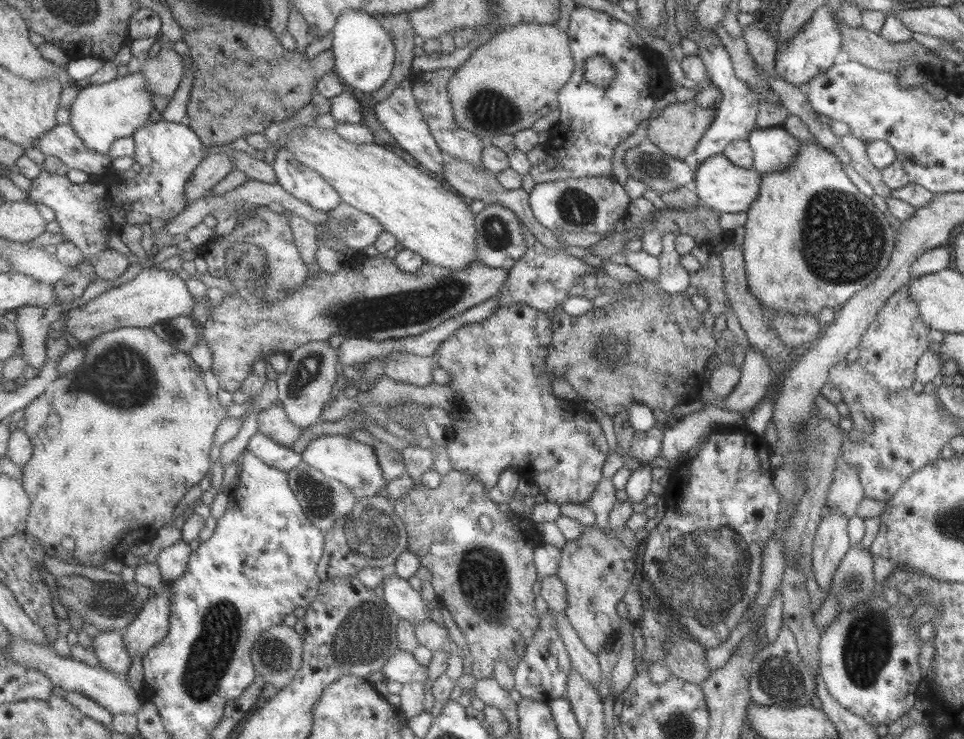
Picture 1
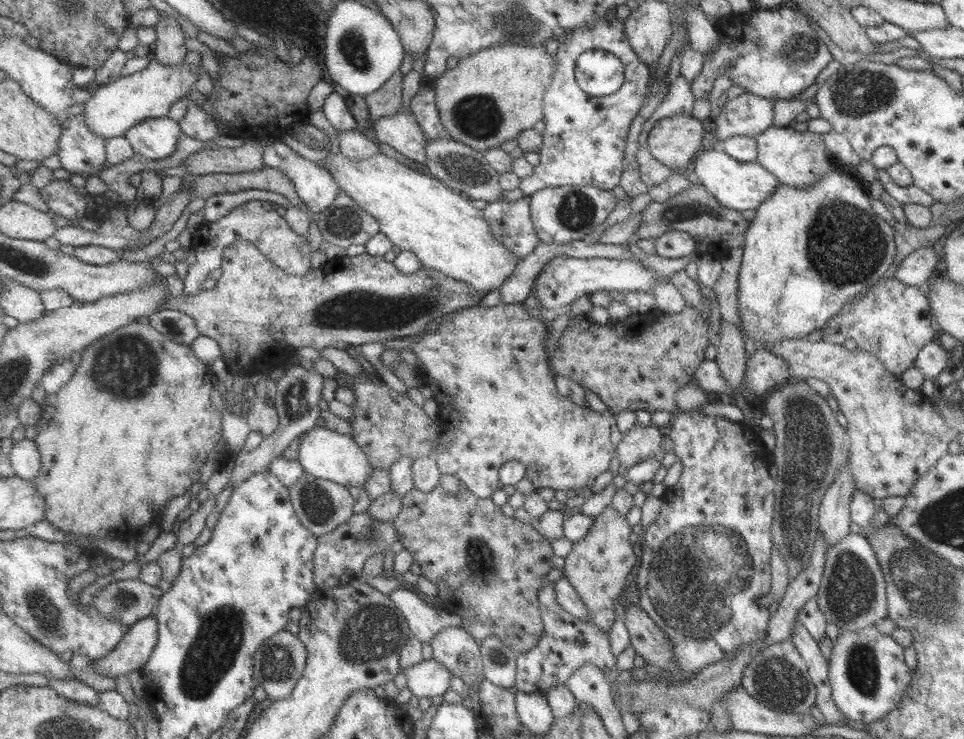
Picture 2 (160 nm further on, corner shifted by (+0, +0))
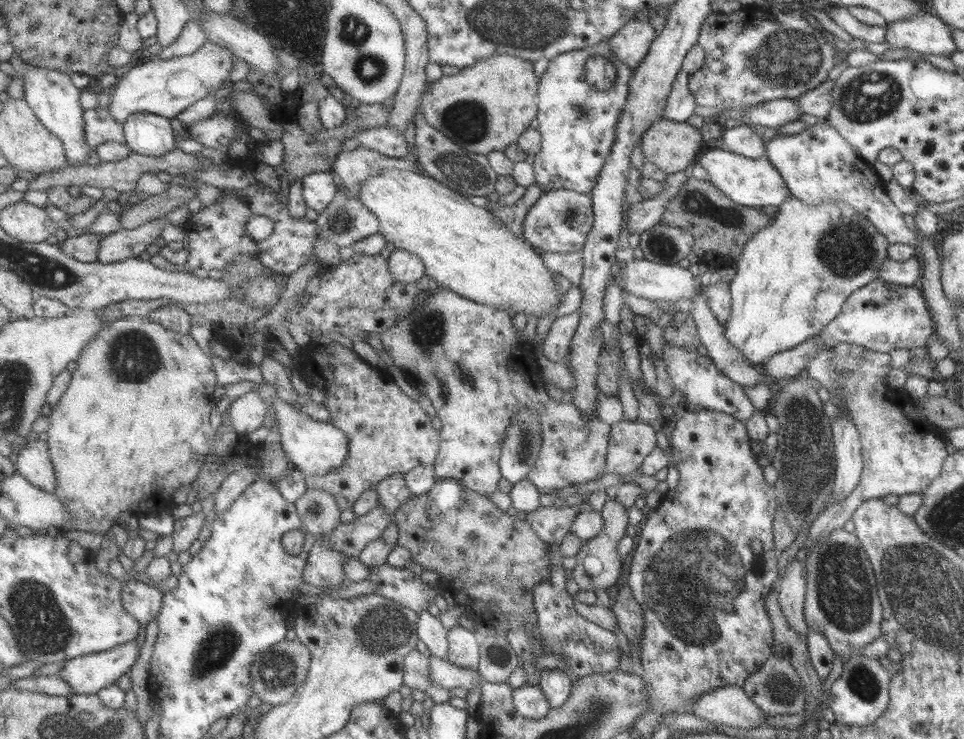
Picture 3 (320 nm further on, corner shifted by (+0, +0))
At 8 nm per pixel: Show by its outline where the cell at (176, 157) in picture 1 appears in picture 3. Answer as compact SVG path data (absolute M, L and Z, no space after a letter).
M138 112L124 122L128 146L135 153L160 157L177 149L173 122L153 113Z

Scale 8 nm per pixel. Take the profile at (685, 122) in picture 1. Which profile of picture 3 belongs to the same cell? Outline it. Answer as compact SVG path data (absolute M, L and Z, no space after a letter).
M665 118L649 126L639 143L644 160L666 174L689 170L707 146L698 128Z

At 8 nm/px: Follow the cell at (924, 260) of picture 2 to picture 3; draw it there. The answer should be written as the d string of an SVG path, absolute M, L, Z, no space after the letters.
M912 255L904 262L895 262L885 259L879 266L877 279L887 283L911 286L917 284L921 274L921 260L918 256Z

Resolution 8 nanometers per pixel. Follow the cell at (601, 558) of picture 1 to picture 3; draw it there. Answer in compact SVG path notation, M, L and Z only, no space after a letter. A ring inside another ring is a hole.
M616 498L613 500L607 499L604 502L601 511L599 512L604 522L604 525L600 530L600 534L590 538L587 541L583 541L583 546L578 550L578 553L575 556L576 565L571 572L571 576L580 590L594 591L598 588L606 590L611 585L615 584L615 582L617 582L617 577L621 572L621 558L624 556L619 557L616 551L616 546L619 542L619 539L625 535L625 528L627 528L628 525L626 513L626 508L620 502L617 502ZM587 556L595 556L595 558L598 558L599 562L601 562L602 571L599 572L597 576L590 576L583 569L583 560L585 560Z

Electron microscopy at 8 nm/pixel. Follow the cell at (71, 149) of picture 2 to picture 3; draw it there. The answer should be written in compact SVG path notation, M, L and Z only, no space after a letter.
M109 106L88 109L84 115L86 139L92 150L109 141L120 142L121 144L127 143L124 123L116 120Z

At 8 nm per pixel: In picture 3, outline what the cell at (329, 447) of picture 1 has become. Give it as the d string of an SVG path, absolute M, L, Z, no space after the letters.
M277 396L274 397L271 406L275 410L277 420L278 443L297 470L307 475L322 475L342 465L342 460L347 456L348 440L345 433L336 425L313 420L305 413L298 413L290 404Z

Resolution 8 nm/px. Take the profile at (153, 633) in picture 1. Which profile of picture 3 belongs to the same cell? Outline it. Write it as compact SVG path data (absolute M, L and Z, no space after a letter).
M134 640L107 652L69 659L57 675L60 675L63 680L71 685L73 693L97 695L101 689L106 689L108 686L117 683L123 674L128 675L129 670L138 661L140 652L141 648L139 650L137 642Z

